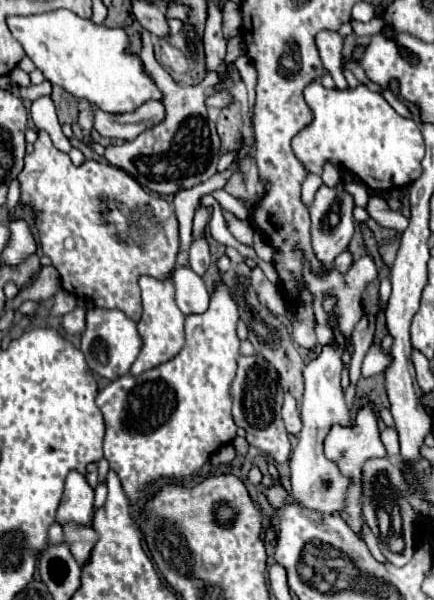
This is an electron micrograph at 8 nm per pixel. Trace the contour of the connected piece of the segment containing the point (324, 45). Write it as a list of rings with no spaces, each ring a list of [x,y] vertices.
[[[320,31],[316,35],[316,47],[320,51],[322,63],[326,71],[332,75],[336,89],[348,89],[348,83],[342,75],[342,47],[344,47],[344,37],[336,31]]]

